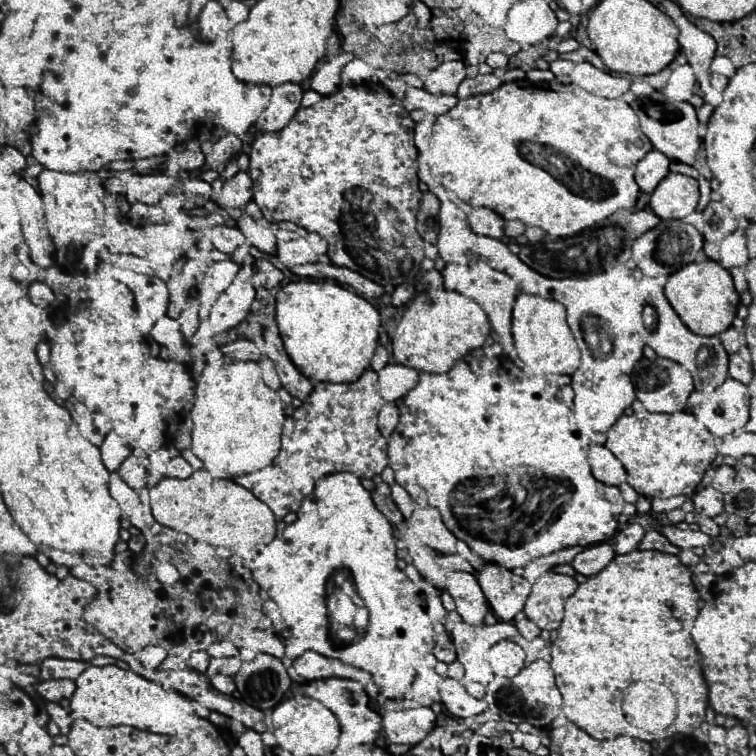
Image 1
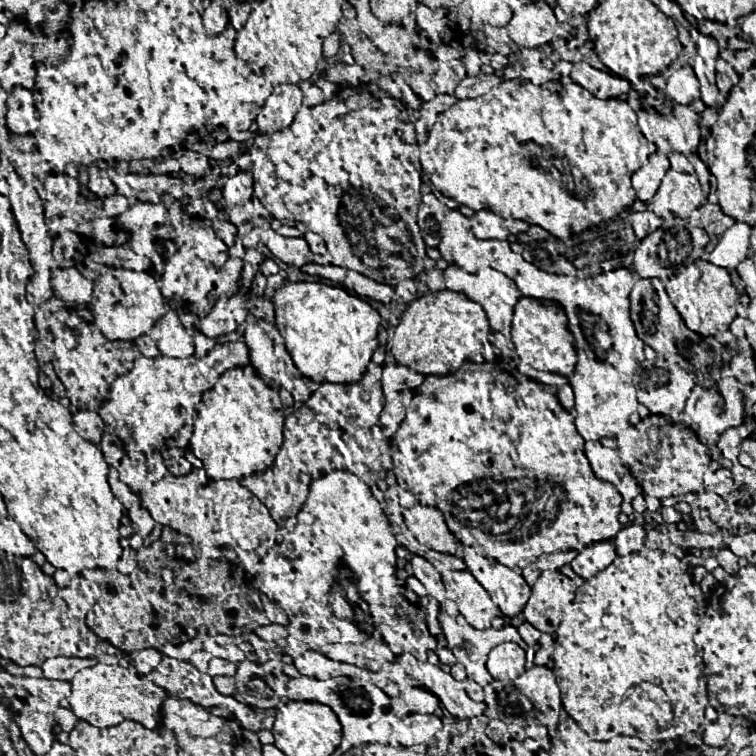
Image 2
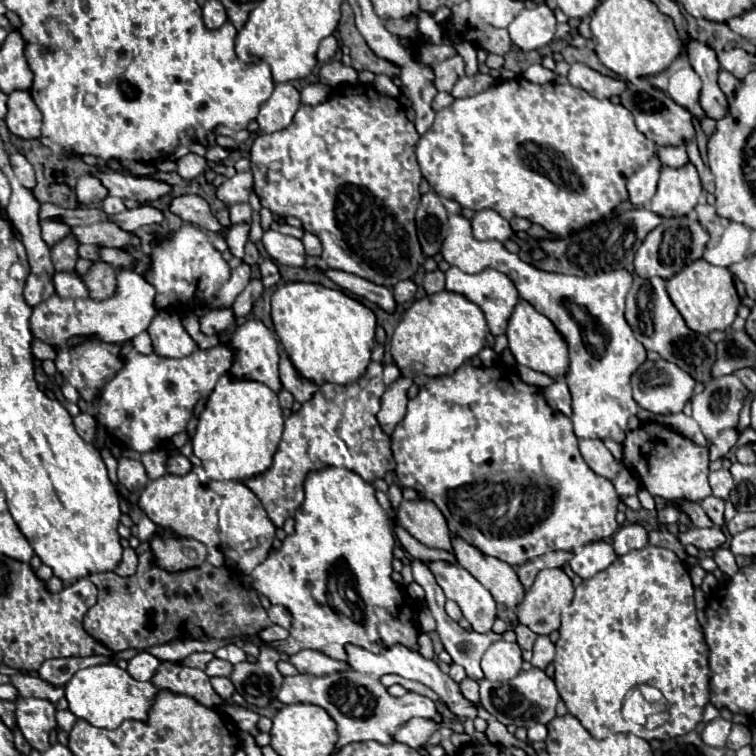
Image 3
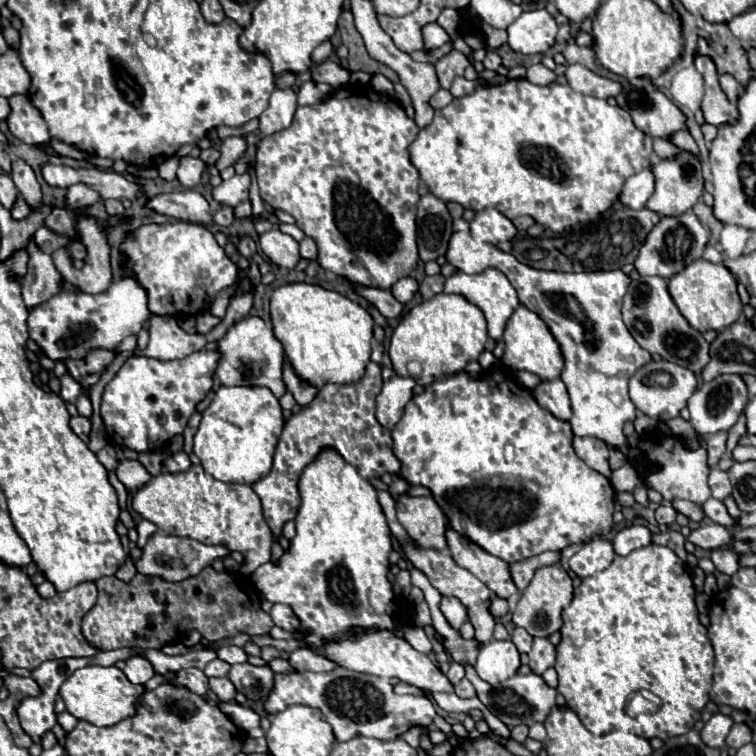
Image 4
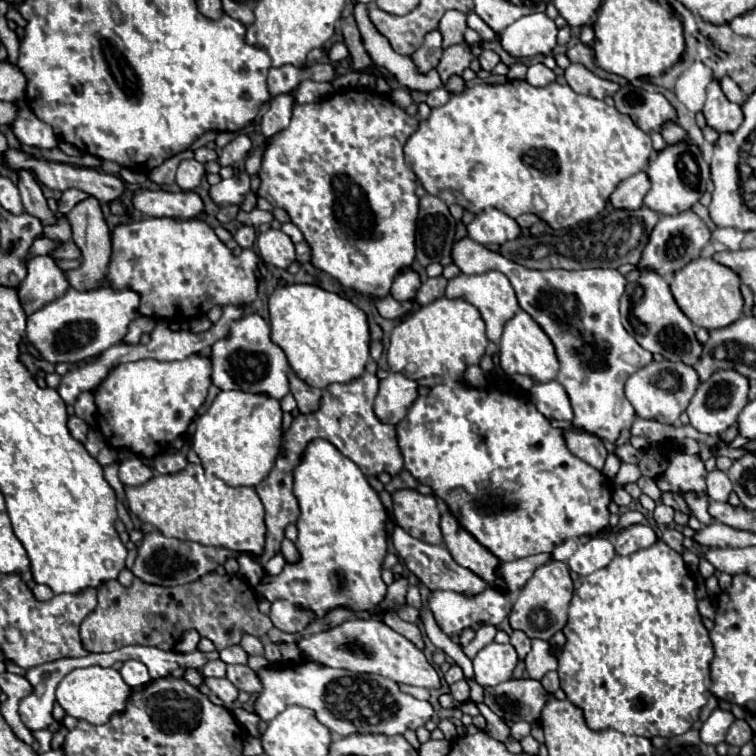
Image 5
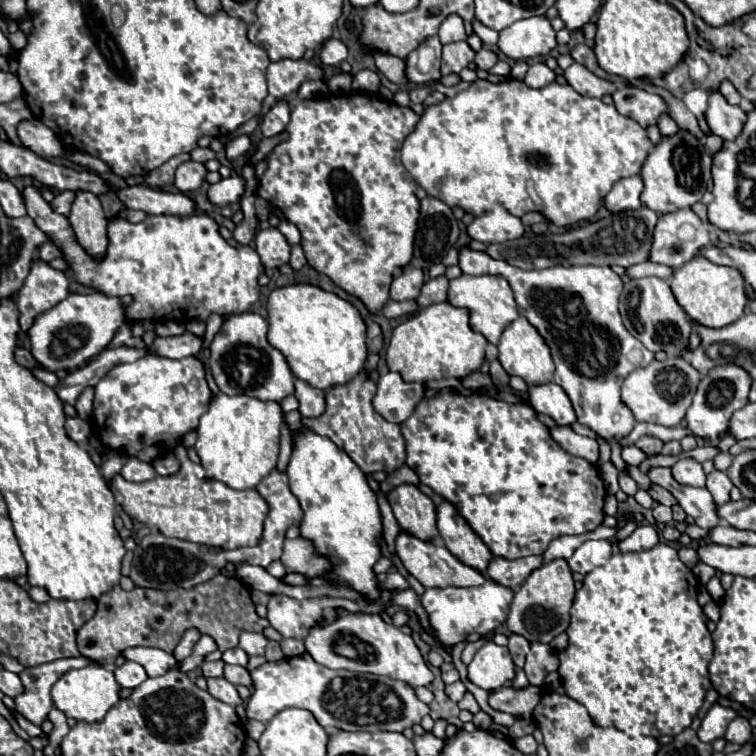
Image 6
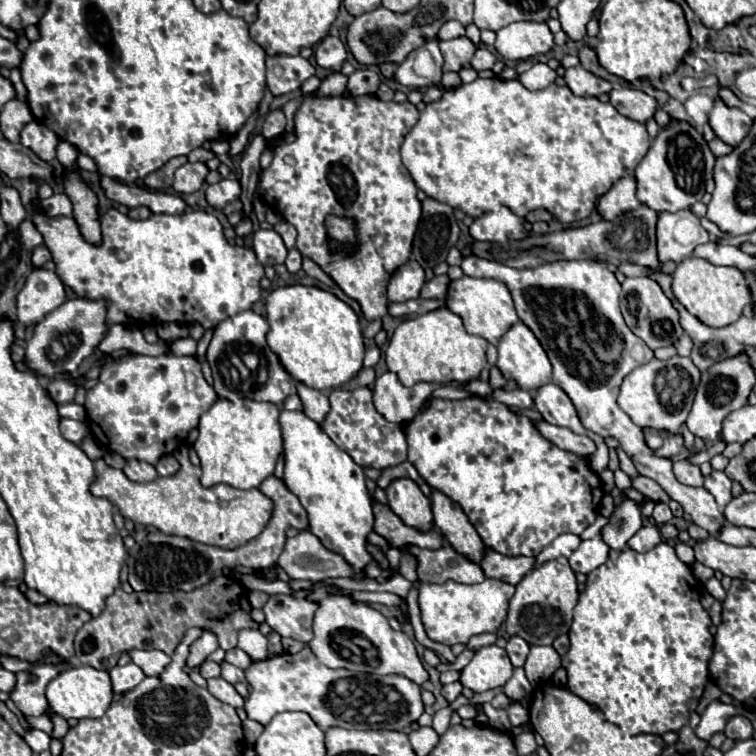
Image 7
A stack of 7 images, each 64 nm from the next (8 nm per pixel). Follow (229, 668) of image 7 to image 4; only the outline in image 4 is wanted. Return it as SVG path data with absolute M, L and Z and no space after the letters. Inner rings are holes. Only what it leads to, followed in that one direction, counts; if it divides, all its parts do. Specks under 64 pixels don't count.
M264 646L262 648L262 658L266 662L264 666L252 666L248 662L234 664L230 668L228 678L236 686L236 690L242 692L250 702L258 700L264 702L274 688L274 670L270 668L270 662L278 656L280 652L274 646Z

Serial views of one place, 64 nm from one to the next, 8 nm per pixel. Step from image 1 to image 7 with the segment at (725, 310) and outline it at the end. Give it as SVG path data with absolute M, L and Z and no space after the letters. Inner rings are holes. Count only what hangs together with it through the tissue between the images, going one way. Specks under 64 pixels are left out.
M698 256L678 264L672 274L672 294L692 316L712 328L722 328L736 322L742 316L744 306L750 302L750 290L746 286L744 274L738 268L714 266Z

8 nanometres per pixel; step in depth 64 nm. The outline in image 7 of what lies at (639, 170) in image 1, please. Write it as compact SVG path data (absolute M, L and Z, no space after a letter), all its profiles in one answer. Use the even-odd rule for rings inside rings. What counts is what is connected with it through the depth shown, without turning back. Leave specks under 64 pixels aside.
M632 176L620 178L600 200L598 200L598 212L606 220L614 220L618 214L624 214L628 210L636 210L640 202L636 200L636 180Z

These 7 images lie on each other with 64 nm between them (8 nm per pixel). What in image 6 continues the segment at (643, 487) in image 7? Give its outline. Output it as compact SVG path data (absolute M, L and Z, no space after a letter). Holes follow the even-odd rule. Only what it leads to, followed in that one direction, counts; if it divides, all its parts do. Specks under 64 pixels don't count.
M656 484L648 490L648 494L650 494L656 502L660 502L660 504L666 504L666 506L674 506L674 504L678 504L678 500L676 500L668 490L664 490L662 486L656 486Z

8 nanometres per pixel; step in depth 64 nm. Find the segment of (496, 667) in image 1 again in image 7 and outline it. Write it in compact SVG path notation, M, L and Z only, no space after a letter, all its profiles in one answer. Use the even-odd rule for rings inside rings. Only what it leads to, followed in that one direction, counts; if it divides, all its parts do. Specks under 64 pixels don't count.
M492 644L476 650L470 664L462 670L460 682L474 692L486 692L490 688L502 688L512 678L512 672L514 668L504 648Z

